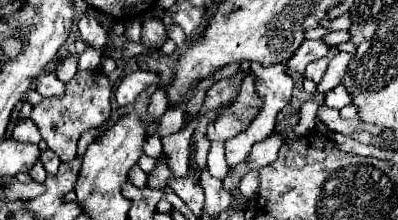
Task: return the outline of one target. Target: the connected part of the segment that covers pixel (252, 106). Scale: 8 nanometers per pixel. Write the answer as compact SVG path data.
M246 71L236 99L232 103L226 103L218 111L218 117L208 123L206 139L208 141L222 141L222 143L228 141L230 137L248 129L250 121L256 117L260 107L262 107L262 101L256 95L254 73Z

